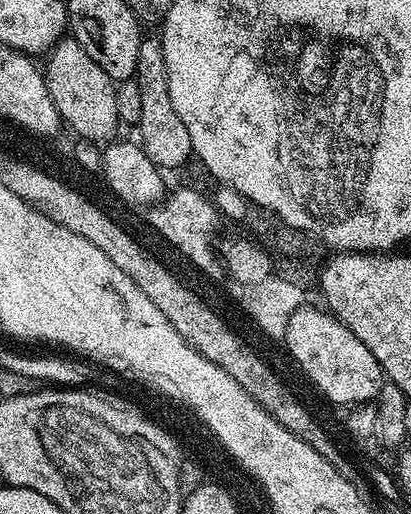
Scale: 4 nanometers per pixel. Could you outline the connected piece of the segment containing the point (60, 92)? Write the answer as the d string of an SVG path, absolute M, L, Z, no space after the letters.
M67 35L56 40L53 48L46 54L47 67L45 76L49 93L57 111L60 122L71 128L76 138L96 143L107 143L121 129L119 112L117 111L116 82L111 80L93 59L77 43L74 37Z

